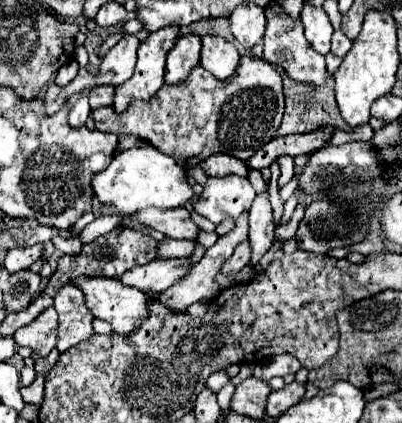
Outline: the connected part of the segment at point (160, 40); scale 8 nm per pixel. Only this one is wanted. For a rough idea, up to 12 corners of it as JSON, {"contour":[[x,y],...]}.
{"contour":[[178,25],[152,31],[138,47],[134,75],[116,87],[118,113],[164,85],[166,53]]}

